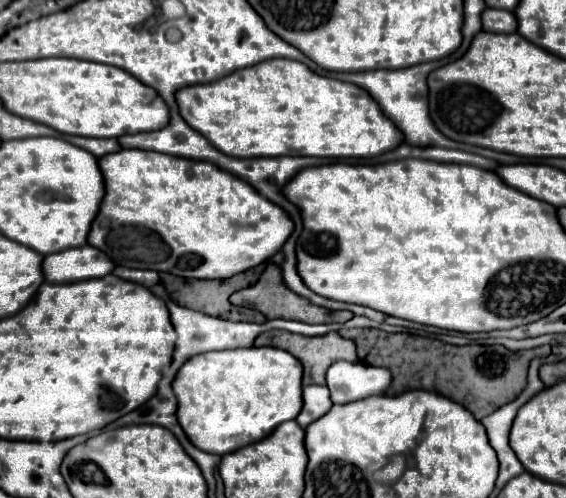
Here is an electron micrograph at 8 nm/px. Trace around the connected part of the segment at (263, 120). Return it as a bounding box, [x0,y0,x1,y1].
[177,58,405,158]

